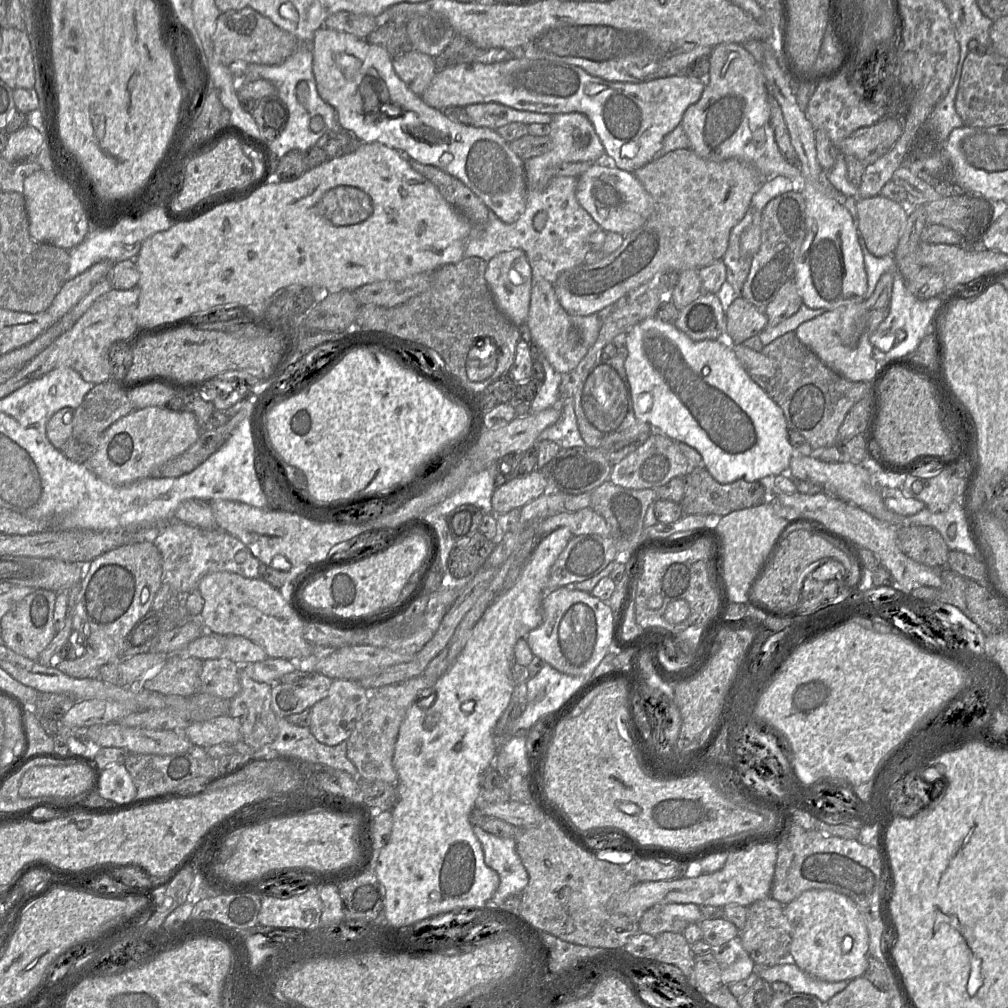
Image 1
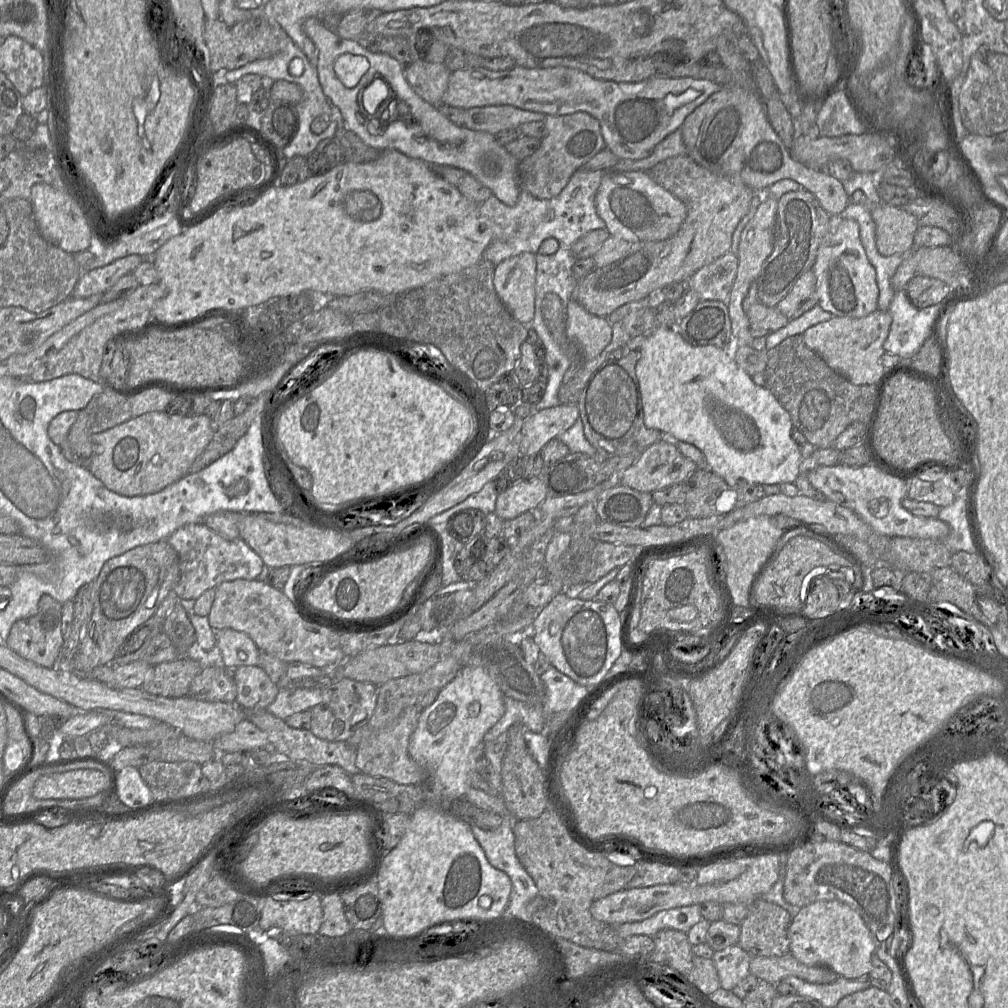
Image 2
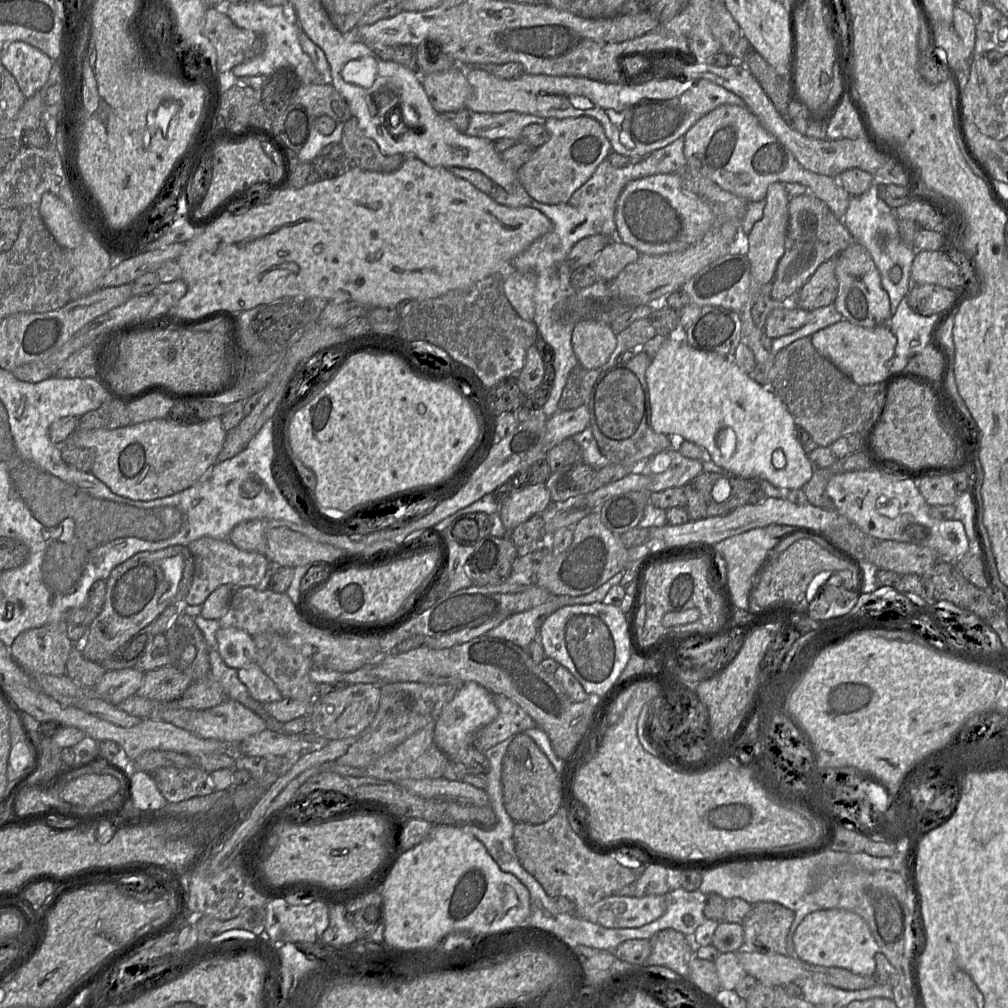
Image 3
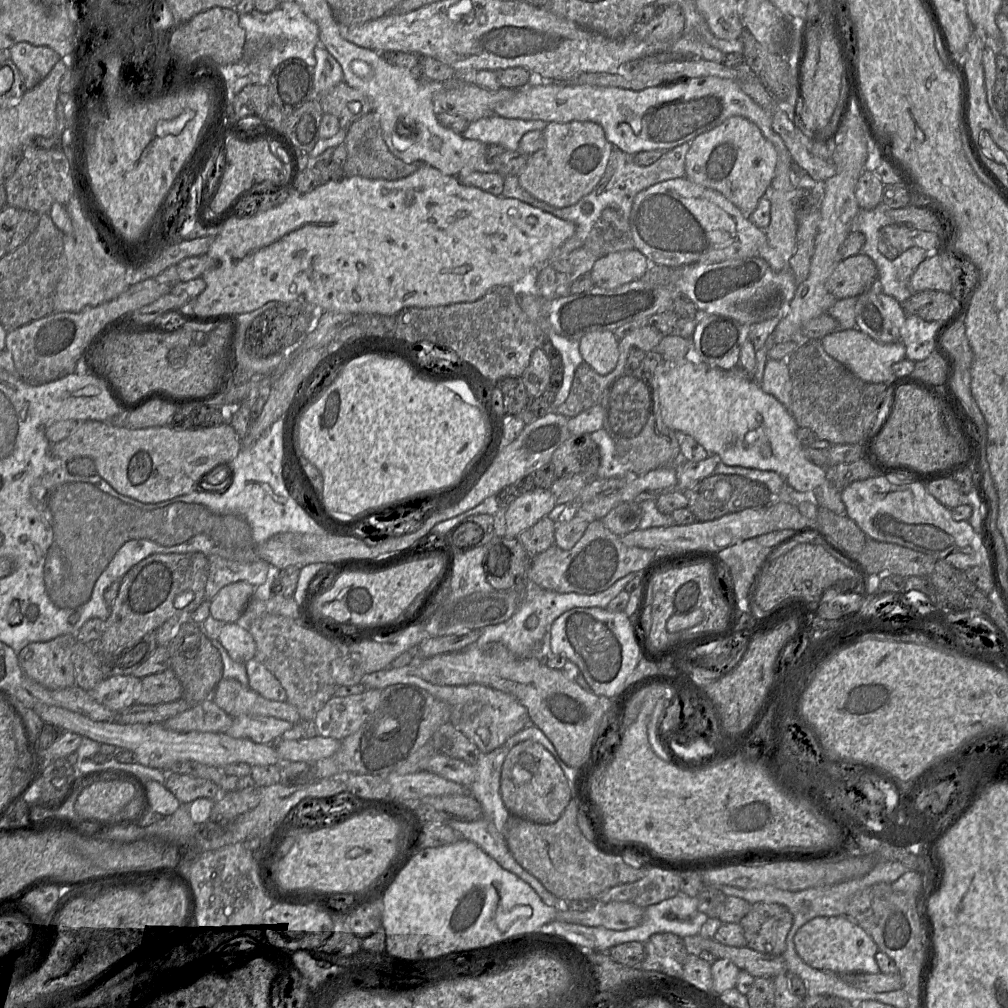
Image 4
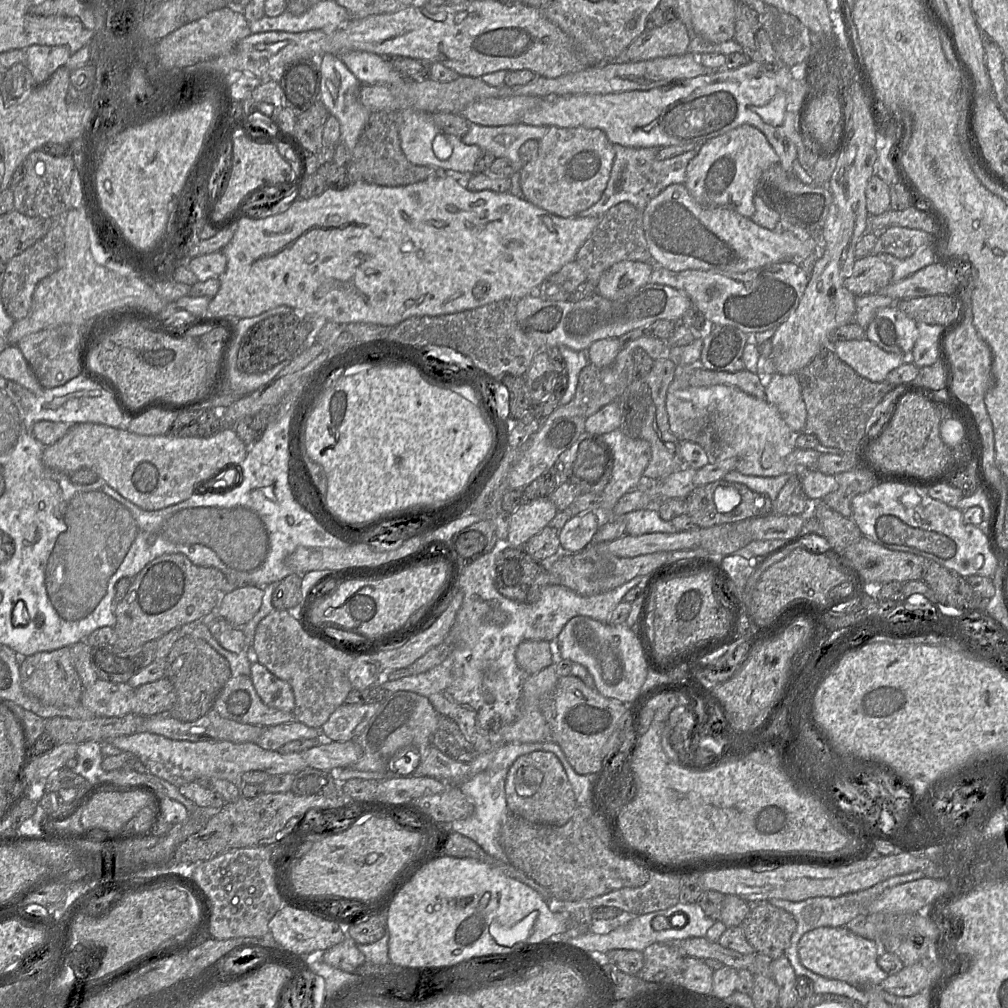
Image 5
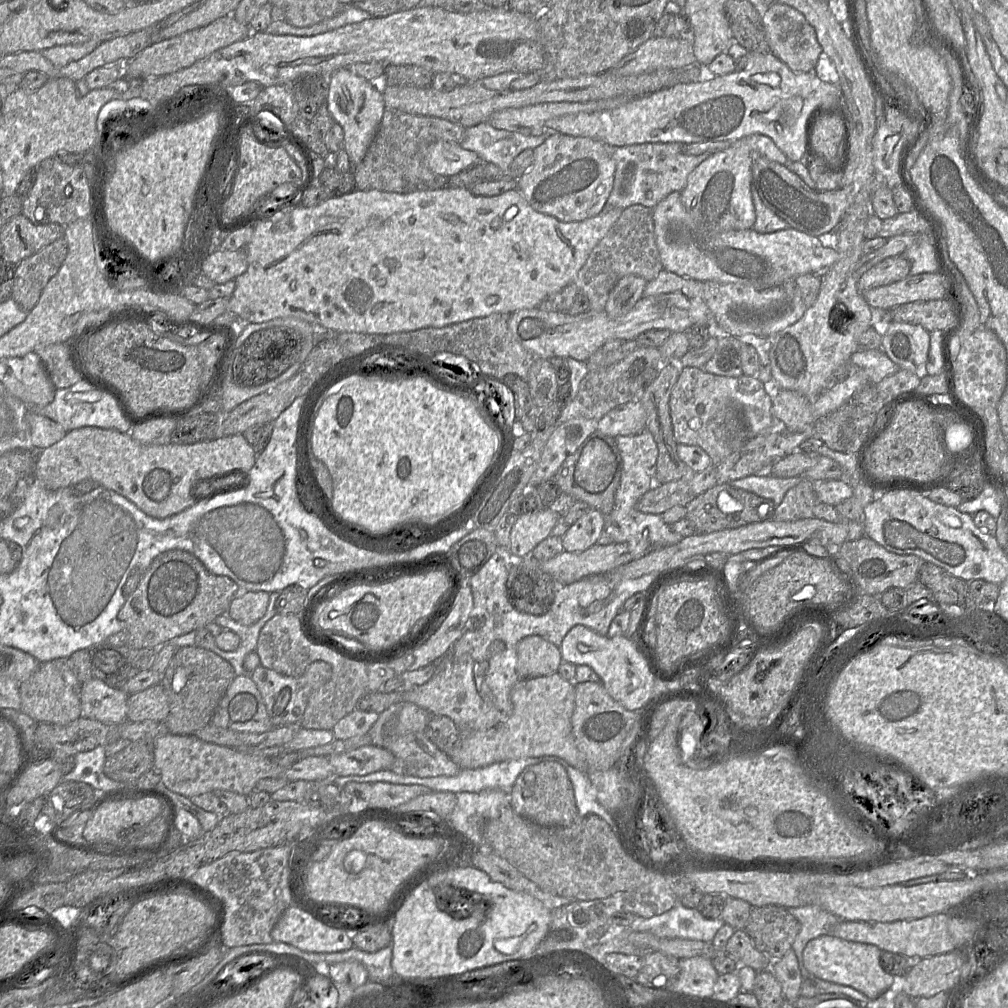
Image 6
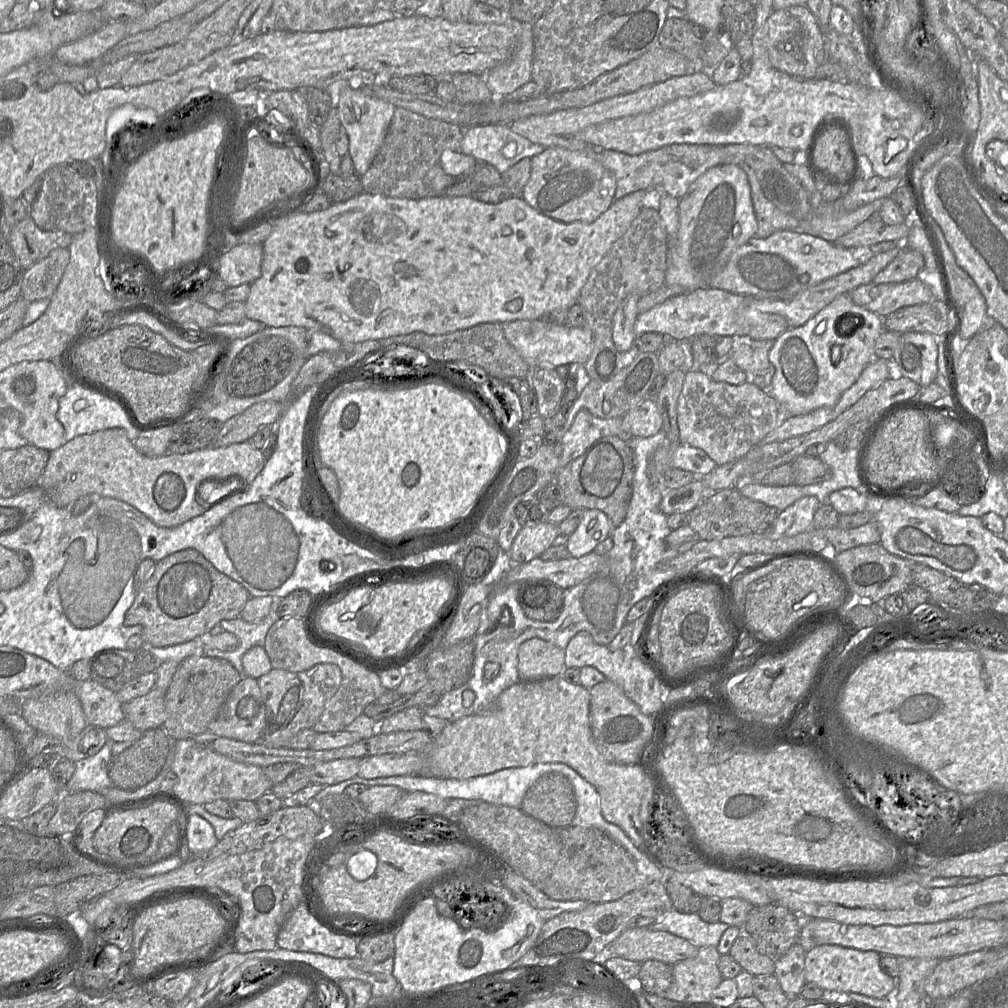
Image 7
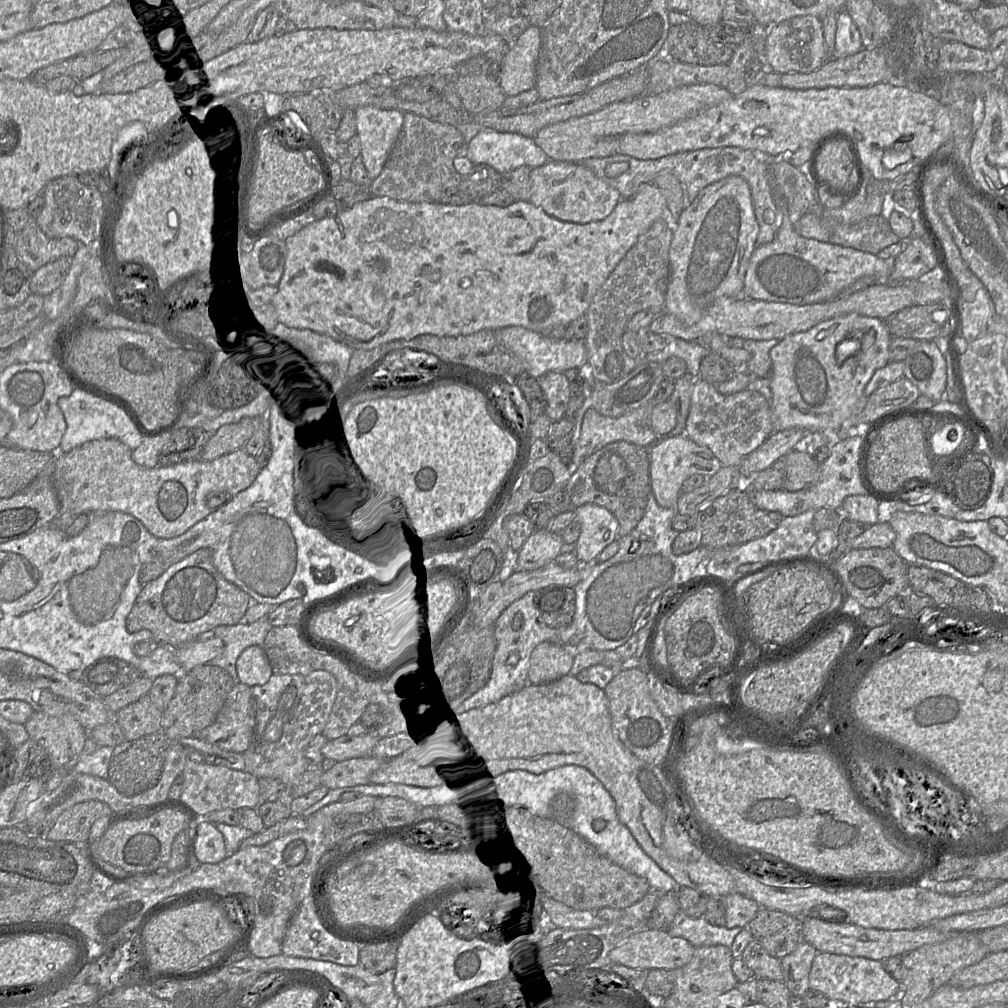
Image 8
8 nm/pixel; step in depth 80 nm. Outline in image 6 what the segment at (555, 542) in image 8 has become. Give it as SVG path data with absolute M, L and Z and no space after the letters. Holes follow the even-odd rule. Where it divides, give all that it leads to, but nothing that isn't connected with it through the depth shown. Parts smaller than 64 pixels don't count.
M549 507L519 515L511 529L508 552L513 559L523 559L547 538L560 515Z

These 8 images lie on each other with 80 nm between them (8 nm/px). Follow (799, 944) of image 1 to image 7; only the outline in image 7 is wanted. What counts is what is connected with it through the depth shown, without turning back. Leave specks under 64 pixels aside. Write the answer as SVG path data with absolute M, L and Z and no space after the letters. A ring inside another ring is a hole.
M834 944L816 945L806 953L804 969L805 981L817 984L824 990L843 993L858 993L873 998L885 997L895 986L895 979L881 969L881 955L876 951L863 951Z

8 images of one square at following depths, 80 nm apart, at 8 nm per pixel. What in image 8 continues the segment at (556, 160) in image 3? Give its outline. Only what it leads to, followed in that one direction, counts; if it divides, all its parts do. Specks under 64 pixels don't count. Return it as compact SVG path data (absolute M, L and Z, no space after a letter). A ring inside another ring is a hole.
M549 160L542 166L530 169L528 202L564 222L586 224L602 220L614 210L621 199L616 189L580 163Z

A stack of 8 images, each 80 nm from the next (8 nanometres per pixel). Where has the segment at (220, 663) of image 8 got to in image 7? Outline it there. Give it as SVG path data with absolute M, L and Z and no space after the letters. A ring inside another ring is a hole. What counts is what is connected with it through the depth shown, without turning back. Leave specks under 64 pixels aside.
M273 597L269 613L260 621L249 623L238 617L222 620L219 625L224 631L231 632L238 638L238 646L232 651L221 651L210 647L209 632L199 637L199 652L206 656L222 658L230 662L237 672L244 676L242 656L253 646L263 646L270 627L279 619L277 607L281 598Z

